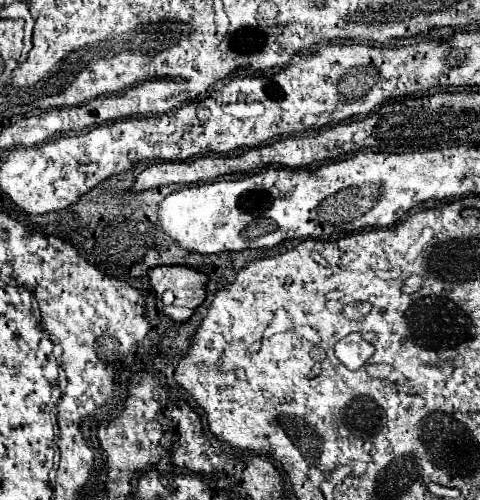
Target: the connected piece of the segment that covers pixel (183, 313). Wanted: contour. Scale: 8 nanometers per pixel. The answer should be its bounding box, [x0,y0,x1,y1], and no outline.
[148,265,206,323]

